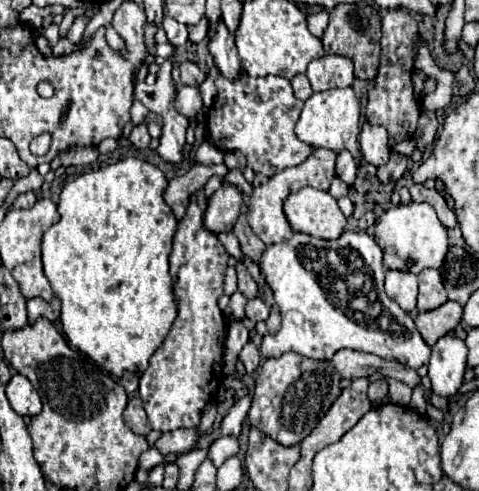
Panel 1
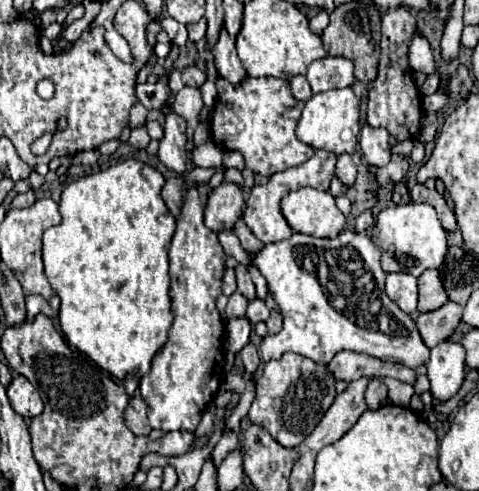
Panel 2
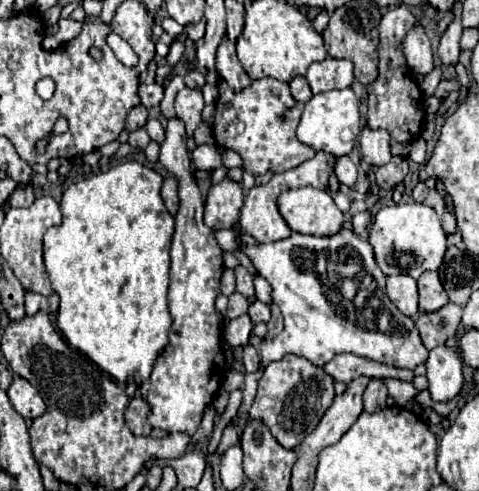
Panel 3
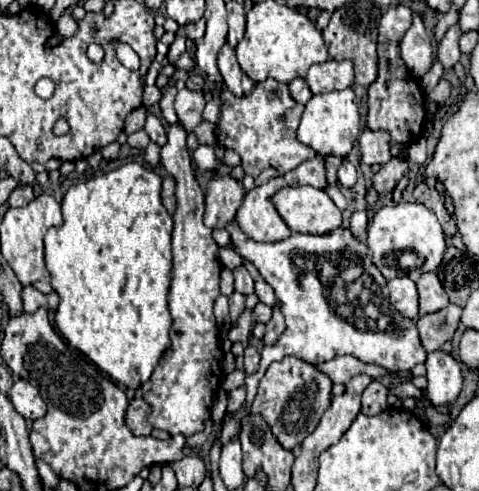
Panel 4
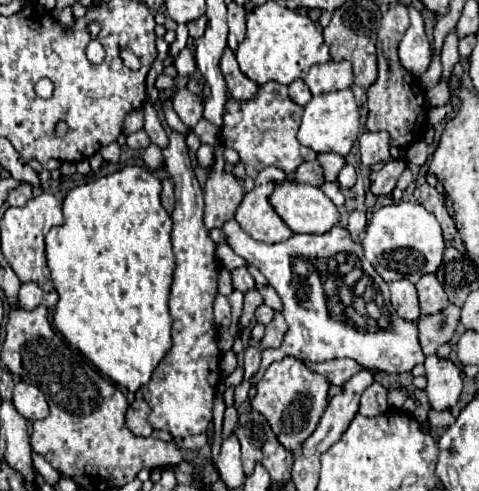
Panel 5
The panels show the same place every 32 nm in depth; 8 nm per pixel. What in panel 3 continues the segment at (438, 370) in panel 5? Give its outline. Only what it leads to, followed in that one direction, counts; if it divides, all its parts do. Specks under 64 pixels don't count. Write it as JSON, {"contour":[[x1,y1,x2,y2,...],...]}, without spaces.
{"contour":[[438,346,426,360,428,392,434,402,450,402,462,390,462,356,456,348]]}

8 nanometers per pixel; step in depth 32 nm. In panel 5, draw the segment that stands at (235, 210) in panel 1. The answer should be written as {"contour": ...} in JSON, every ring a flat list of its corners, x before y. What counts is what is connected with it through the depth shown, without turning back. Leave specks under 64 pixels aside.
{"contour":[[216,158,204,186,204,224,206,228,222,228,230,220,244,198,244,188,234,174,224,172,224,160]]}

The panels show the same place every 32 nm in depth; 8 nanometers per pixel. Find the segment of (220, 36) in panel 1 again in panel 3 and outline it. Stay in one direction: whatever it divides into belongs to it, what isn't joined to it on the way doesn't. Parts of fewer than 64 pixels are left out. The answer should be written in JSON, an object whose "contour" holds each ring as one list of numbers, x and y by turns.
{"contour":[[224,38,218,52,216,52,216,70,220,74,220,78,224,82,228,82,228,86,234,92,242,92,244,88,248,88,248,84,252,84,252,80,248,78,248,74,244,72,244,68,240,66,238,58,236,58,236,46]]}

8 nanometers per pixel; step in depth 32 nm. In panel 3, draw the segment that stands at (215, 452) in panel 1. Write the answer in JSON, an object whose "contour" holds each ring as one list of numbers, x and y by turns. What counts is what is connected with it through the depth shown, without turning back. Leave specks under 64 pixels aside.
{"contour":[[230,422,222,434,222,440,218,444,218,454,222,454,230,444,236,444,238,442,238,428,234,422]]}

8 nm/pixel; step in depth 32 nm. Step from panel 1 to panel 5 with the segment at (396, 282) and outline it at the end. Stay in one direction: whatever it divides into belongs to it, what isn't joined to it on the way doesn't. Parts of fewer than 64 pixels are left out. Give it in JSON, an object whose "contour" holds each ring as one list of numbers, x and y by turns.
{"contour":[[406,278,396,280,390,284,390,292,392,292,392,306,398,312,398,316,408,322,416,322,420,318,420,306,414,284]]}

